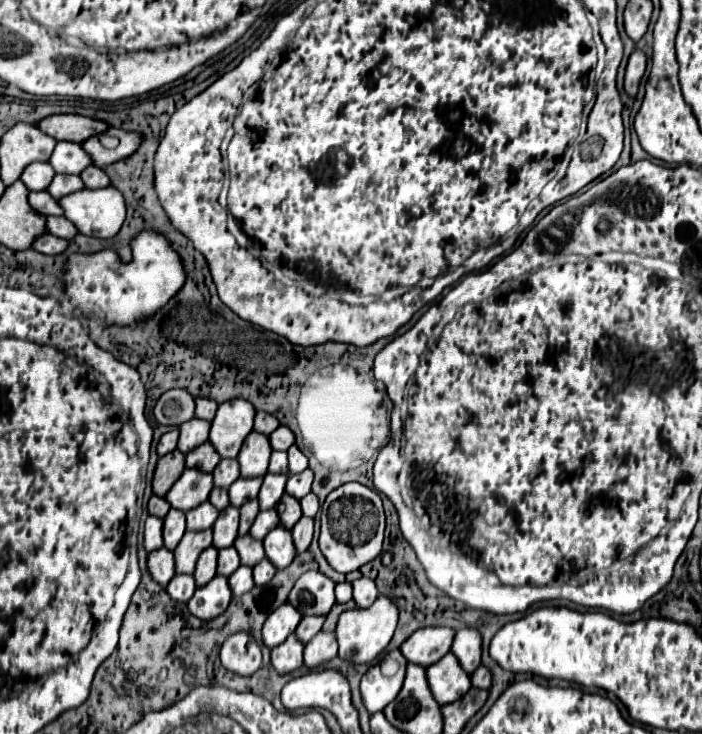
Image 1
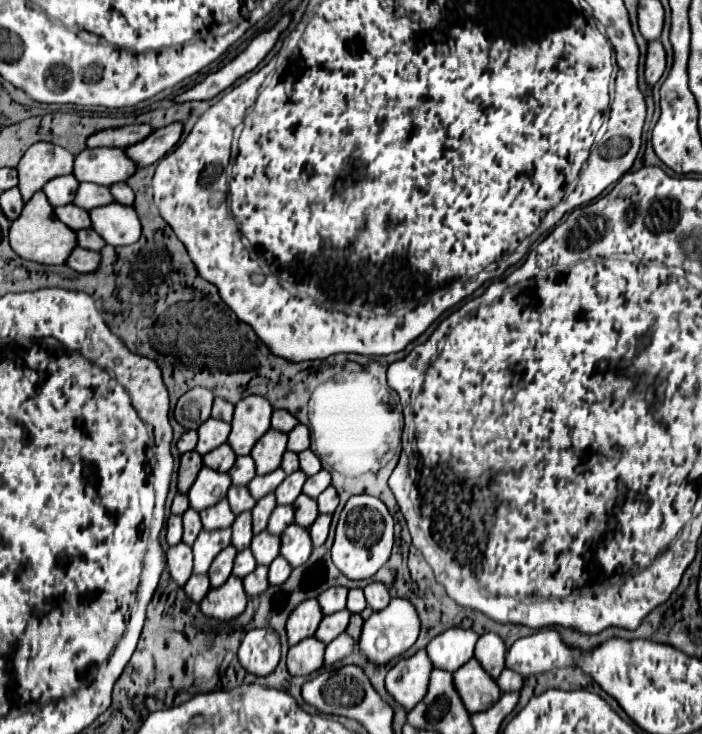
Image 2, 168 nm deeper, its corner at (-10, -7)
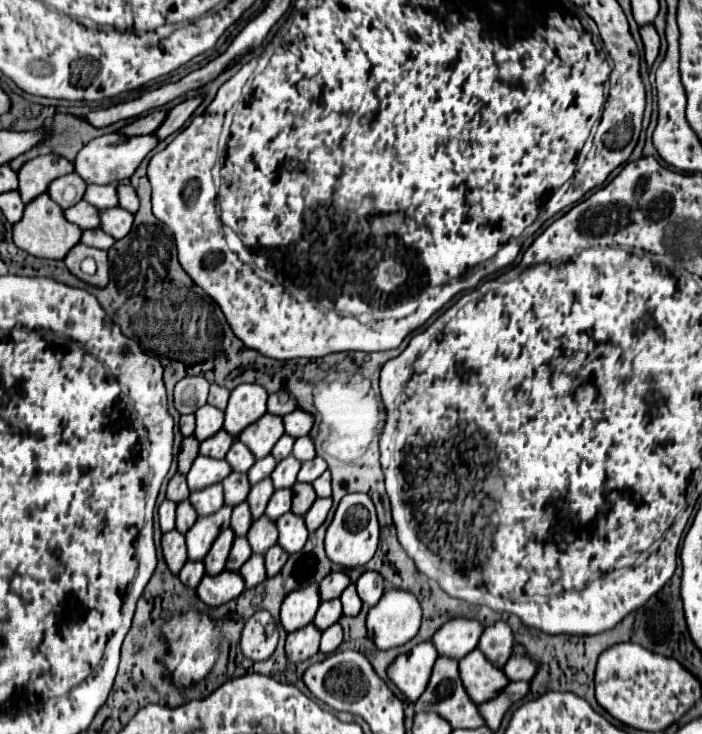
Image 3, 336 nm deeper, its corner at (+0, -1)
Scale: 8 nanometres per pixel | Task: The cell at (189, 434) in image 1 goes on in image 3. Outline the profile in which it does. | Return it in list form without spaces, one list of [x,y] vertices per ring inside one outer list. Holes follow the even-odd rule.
[[[206,404],[196,412],[196,432],[194,436],[202,442],[206,438],[210,438],[212,434],[216,434],[222,428],[224,422],[224,412]]]

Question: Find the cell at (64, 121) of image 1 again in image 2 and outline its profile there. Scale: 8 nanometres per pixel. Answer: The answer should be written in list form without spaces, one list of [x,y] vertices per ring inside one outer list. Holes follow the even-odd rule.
[[[134,124],[134,126],[124,126],[124,128],[108,128],[94,132],[88,136],[88,148],[100,148],[100,146],[116,146],[116,148],[126,148],[132,146],[140,140],[144,140],[152,128],[148,124]]]

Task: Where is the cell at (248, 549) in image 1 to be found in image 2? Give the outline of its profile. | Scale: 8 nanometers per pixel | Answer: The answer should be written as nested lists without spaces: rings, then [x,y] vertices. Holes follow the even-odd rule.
[[[260,532],[252,538],[252,544],[250,544],[250,550],[256,558],[256,564],[260,566],[270,566],[270,562],[280,554],[280,538],[278,536],[272,536],[268,532]]]

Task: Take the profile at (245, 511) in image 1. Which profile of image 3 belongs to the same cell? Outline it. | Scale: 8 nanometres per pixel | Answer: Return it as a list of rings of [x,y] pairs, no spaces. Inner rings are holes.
[[[264,478],[262,482],[254,484],[250,494],[248,494],[248,504],[252,510],[252,518],[260,518],[266,510],[266,504],[270,500],[270,496],[274,494],[274,486],[272,486],[272,478]]]

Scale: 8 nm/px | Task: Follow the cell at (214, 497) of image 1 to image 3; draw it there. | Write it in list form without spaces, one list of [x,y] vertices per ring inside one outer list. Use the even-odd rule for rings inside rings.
[[[232,472],[230,476],[226,476],[222,480],[222,484],[224,484],[224,500],[226,500],[228,506],[238,506],[240,502],[246,500],[246,496],[250,492],[248,474]]]

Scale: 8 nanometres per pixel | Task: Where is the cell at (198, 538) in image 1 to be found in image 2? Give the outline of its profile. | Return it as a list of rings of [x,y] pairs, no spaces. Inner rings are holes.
[[[230,528],[214,530],[214,532],[202,530],[192,546],[192,550],[194,550],[194,574],[206,574],[212,560],[228,544],[230,544]]]

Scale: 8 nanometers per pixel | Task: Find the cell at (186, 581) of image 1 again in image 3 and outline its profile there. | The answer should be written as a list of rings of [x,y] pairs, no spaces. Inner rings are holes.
[[[186,562],[184,564],[184,568],[180,570],[180,580],[182,580],[182,584],[186,584],[186,586],[190,586],[190,588],[196,588],[198,584],[200,584],[200,580],[202,580],[202,576],[206,574],[206,570],[204,570],[204,562]]]

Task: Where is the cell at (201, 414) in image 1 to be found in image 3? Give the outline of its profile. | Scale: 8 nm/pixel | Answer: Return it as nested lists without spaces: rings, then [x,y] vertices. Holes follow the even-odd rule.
[[[212,384],[212,386],[210,386],[208,404],[212,404],[212,406],[224,410],[226,404],[228,404],[228,396],[230,396],[230,392],[228,392],[226,388],[222,388],[222,386],[214,386],[214,384]]]

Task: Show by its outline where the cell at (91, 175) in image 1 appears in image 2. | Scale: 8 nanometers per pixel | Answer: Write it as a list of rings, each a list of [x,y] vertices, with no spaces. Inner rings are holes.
[[[118,182],[118,184],[112,184],[108,188],[110,188],[110,192],[112,192],[112,196],[114,196],[116,202],[128,204],[128,206],[134,202],[134,192],[132,192],[132,188],[128,188],[126,182]]]

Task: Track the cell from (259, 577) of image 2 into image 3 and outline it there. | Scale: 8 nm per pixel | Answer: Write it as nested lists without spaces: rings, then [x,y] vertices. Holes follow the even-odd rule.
[[[252,554],[248,560],[246,560],[246,566],[242,566],[240,570],[244,582],[246,582],[246,588],[254,588],[258,586],[260,582],[266,580],[266,568],[264,568],[264,554]]]

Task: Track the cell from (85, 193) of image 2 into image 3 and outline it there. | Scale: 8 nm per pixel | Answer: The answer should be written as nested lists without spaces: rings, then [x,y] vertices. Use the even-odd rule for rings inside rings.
[[[90,184],[86,188],[84,200],[90,202],[92,206],[96,206],[98,210],[108,210],[108,208],[118,206],[118,192],[116,192],[114,184],[110,184],[110,186],[94,186],[94,184]]]

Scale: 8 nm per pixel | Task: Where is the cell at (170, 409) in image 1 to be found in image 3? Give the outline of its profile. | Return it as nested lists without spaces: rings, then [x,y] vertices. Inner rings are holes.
[[[202,374],[182,378],[174,388],[174,406],[180,414],[194,414],[200,406],[206,404],[210,384]]]

